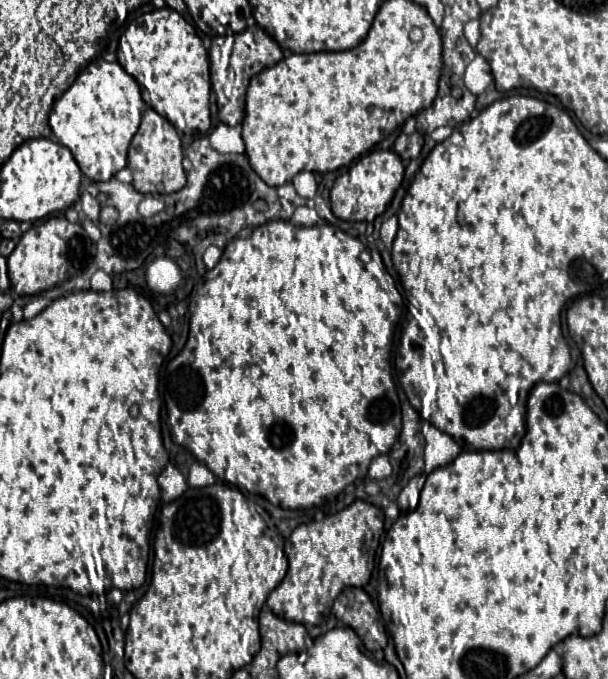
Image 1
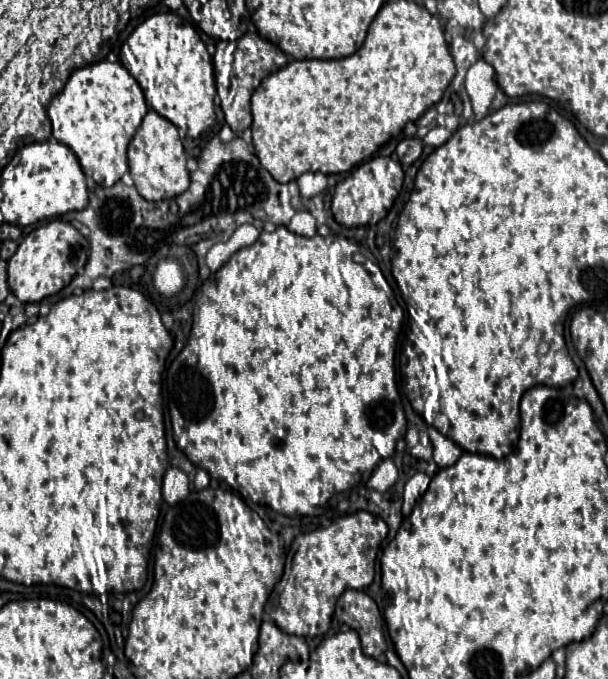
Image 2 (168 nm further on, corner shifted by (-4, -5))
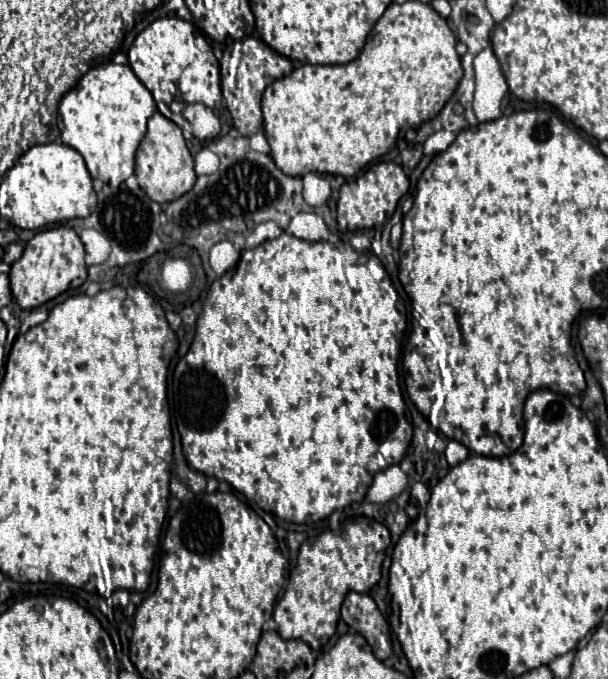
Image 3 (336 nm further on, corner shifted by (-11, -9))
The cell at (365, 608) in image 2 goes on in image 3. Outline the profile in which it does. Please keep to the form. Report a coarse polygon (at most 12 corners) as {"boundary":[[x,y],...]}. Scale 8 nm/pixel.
{"boundary":[[349,593],[341,619],[377,659],[392,654],[388,621],[367,593]]}

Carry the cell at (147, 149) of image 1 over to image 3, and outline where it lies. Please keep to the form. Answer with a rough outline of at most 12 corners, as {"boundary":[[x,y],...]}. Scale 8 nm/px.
{"boundary":[[153,113],[135,177],[157,203],[195,185],[193,157],[171,119]]}

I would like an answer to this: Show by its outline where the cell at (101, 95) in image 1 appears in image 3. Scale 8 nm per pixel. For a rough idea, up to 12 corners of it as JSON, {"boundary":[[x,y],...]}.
{"boundary":[[129,65],[89,69],[57,125],[117,187],[155,113]]}

